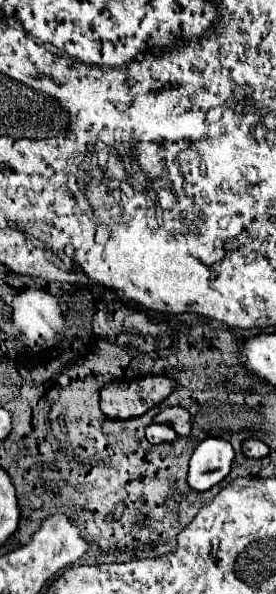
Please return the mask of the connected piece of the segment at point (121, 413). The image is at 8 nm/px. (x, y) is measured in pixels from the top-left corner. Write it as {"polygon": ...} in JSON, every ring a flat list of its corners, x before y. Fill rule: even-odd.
{"polygon":[[141,376,135,380,109,382,99,392,99,404,107,418,127,420,141,416,165,400,175,382,167,376]]}

